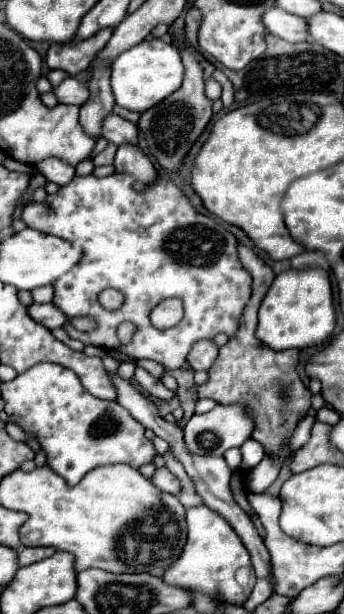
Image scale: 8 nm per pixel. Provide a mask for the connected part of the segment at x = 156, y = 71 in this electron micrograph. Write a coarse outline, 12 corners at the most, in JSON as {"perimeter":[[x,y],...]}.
{"perimeter":[[144,40],[112,62],[116,104],[144,112],[182,84],[178,50]]}

